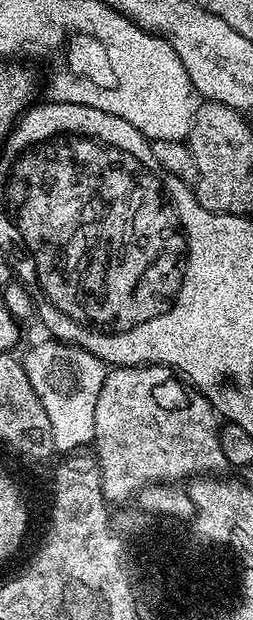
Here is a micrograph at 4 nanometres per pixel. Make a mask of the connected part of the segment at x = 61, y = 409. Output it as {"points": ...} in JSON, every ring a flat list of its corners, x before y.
{"points":[[47,340,22,357,22,364,46,411,46,419,50,419,53,446,68,455,83,450,83,445,91,446,95,442,94,407,98,403,98,391,102,391,106,366,79,345]]}

